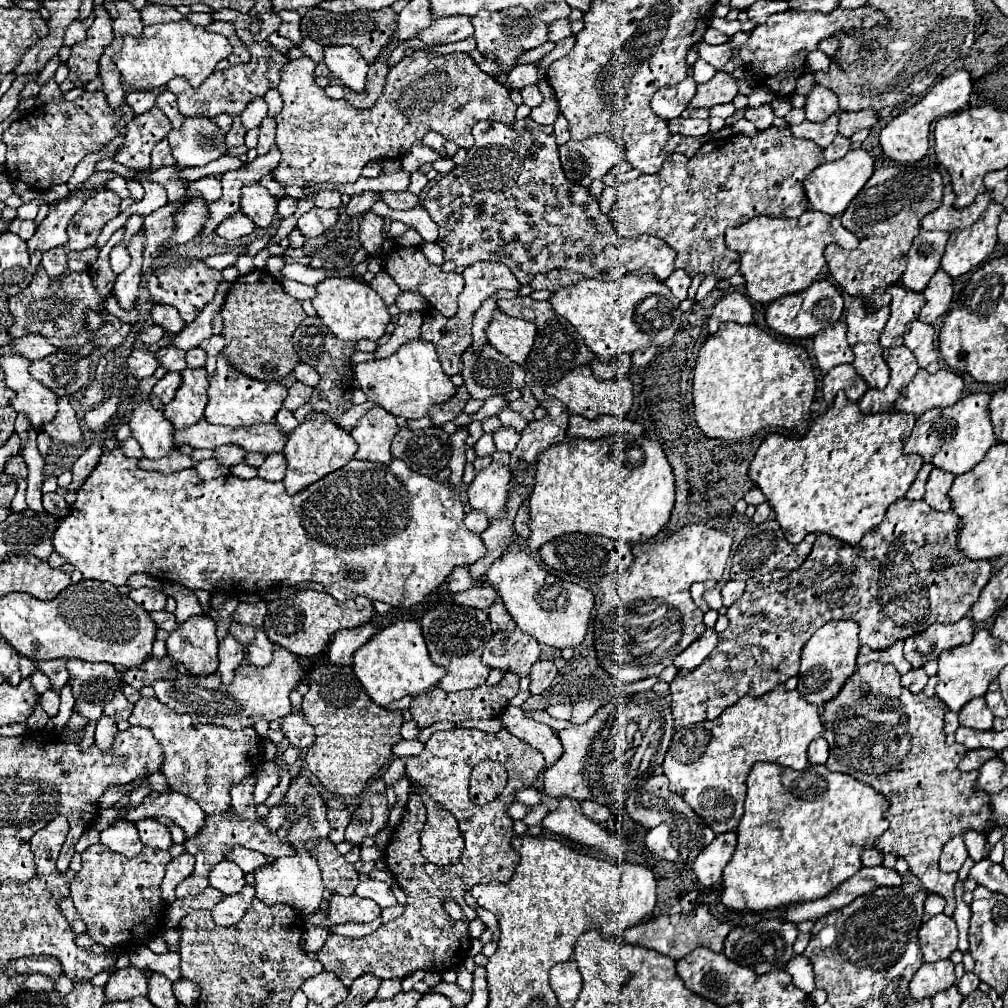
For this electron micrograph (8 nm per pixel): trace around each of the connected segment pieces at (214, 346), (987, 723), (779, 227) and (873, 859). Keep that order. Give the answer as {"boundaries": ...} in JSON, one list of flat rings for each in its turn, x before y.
{"boundaries":[[[210,337,206,341,200,343,200,347,208,353,208,361,206,361,206,371,208,371,208,377,214,375,216,371,216,357,220,355,220,351,224,349,224,337]],[[976,697,972,701,968,701,962,709,960,709,960,725,970,727,970,729,992,729,992,721,994,715,988,709,988,705,984,705,984,697]],[[808,209,796,219,756,217,726,231,726,245,740,253,740,273,746,279,746,291,750,299,758,303,770,303,782,295,810,287,826,265,824,249,830,243,844,249,858,247,858,239,842,227,840,217,824,215,814,209]],[[874,846,864,851,861,855,861,861,864,867,880,865,883,859,884,855,882,855]]]}

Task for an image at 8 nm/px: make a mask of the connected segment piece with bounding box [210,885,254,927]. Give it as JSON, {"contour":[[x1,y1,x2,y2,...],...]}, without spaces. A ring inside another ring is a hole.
{"contour":[[246,885,240,893,236,895,224,895,212,909,212,919,216,925,222,925,222,927,232,927,236,925,244,911,248,909,250,901,254,899,254,887,252,885]]}

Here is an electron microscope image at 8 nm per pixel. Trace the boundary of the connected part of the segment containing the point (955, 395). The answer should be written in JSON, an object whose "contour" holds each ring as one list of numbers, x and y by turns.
{"contour":[[920,369,898,397,896,411,920,417,928,409,954,405,956,401,960,401,962,391,964,391,964,381,958,373,940,369,938,373,932,375,926,369]]}

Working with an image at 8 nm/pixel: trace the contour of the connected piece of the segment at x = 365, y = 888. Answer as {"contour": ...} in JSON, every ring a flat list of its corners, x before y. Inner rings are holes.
{"contour":[[372,879,360,881,358,887,356,887,356,895,376,901,378,907,382,907,382,909,396,905,396,897,394,897,392,889,382,881,372,881]]}

